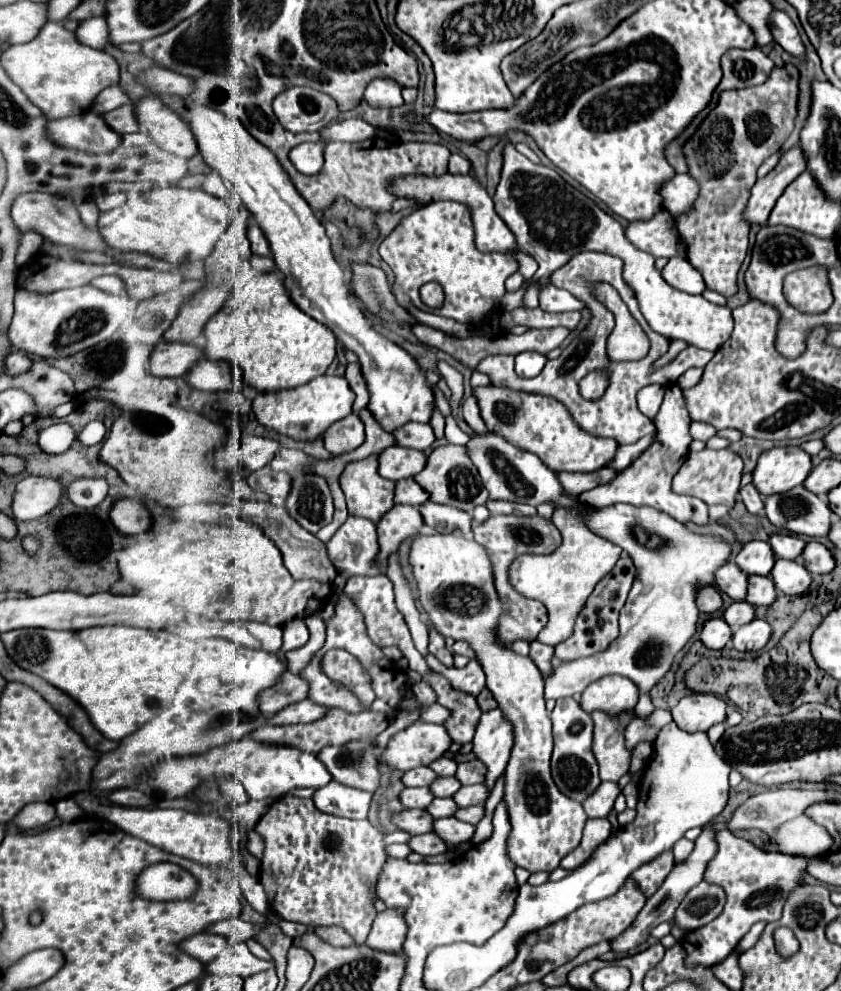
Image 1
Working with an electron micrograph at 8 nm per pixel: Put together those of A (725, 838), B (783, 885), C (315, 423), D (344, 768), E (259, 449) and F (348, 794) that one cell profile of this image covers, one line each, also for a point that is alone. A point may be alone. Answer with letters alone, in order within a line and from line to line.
A B
C
D
E
F

